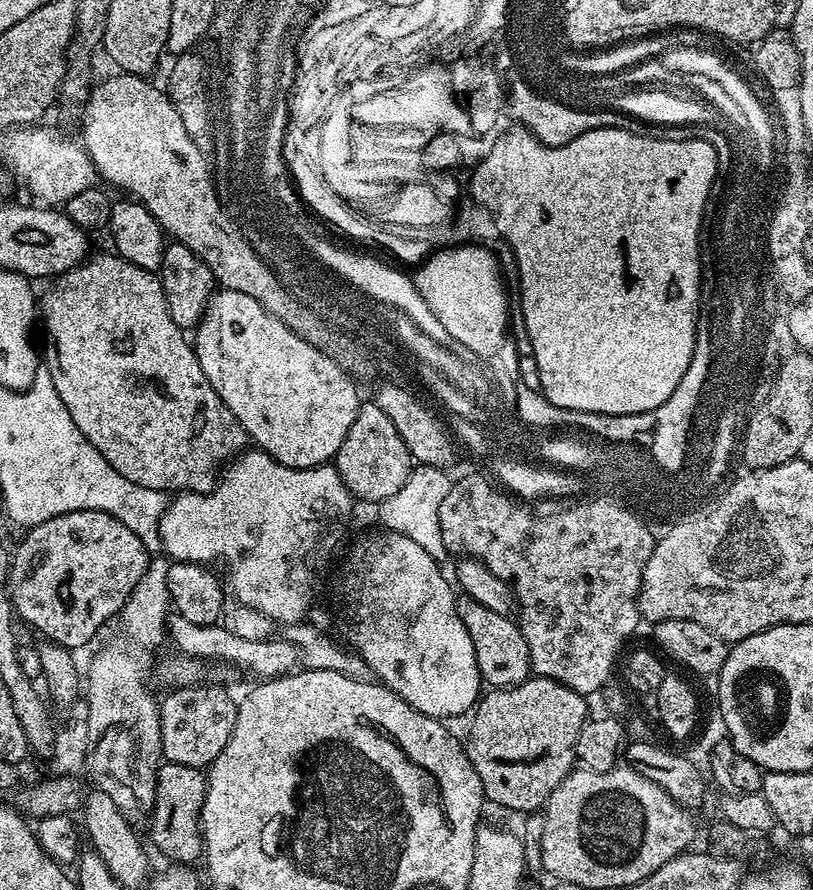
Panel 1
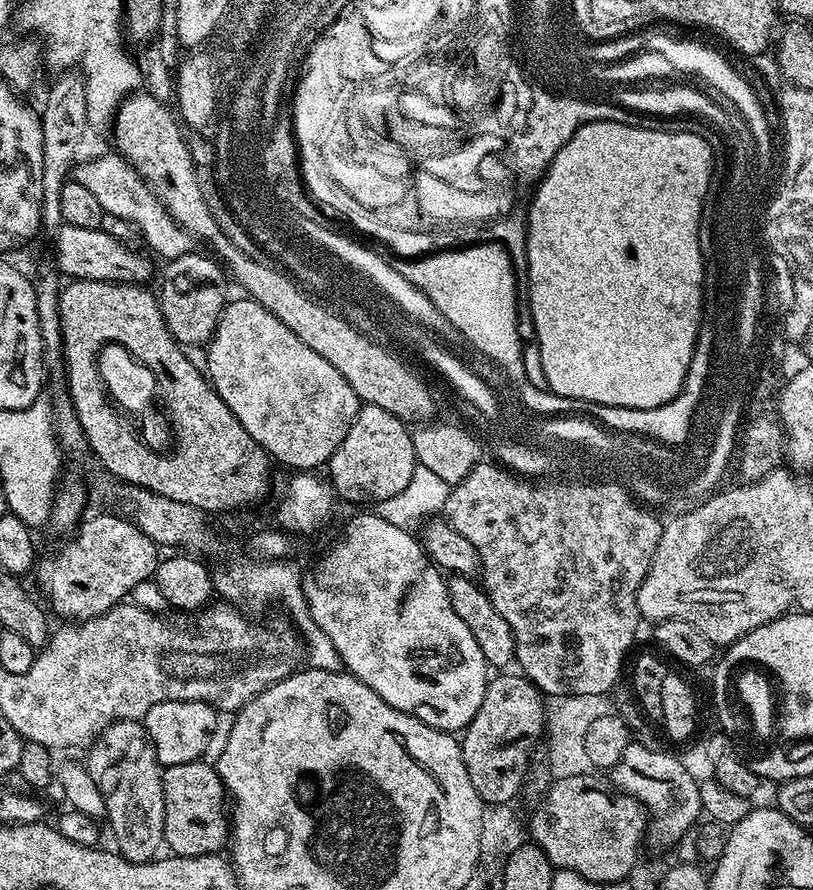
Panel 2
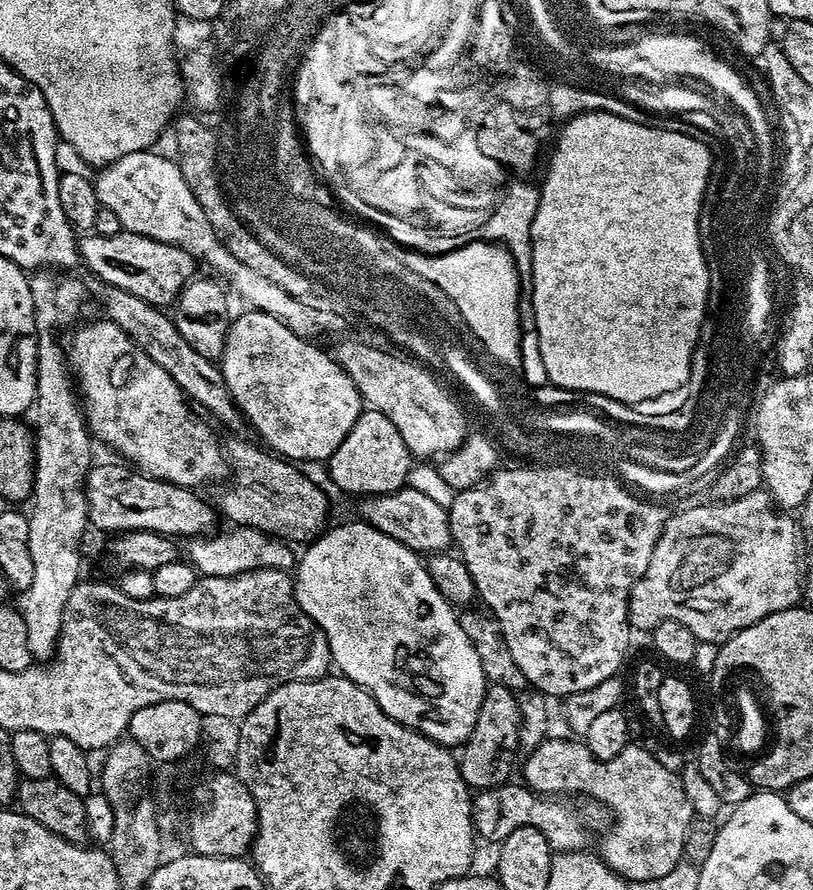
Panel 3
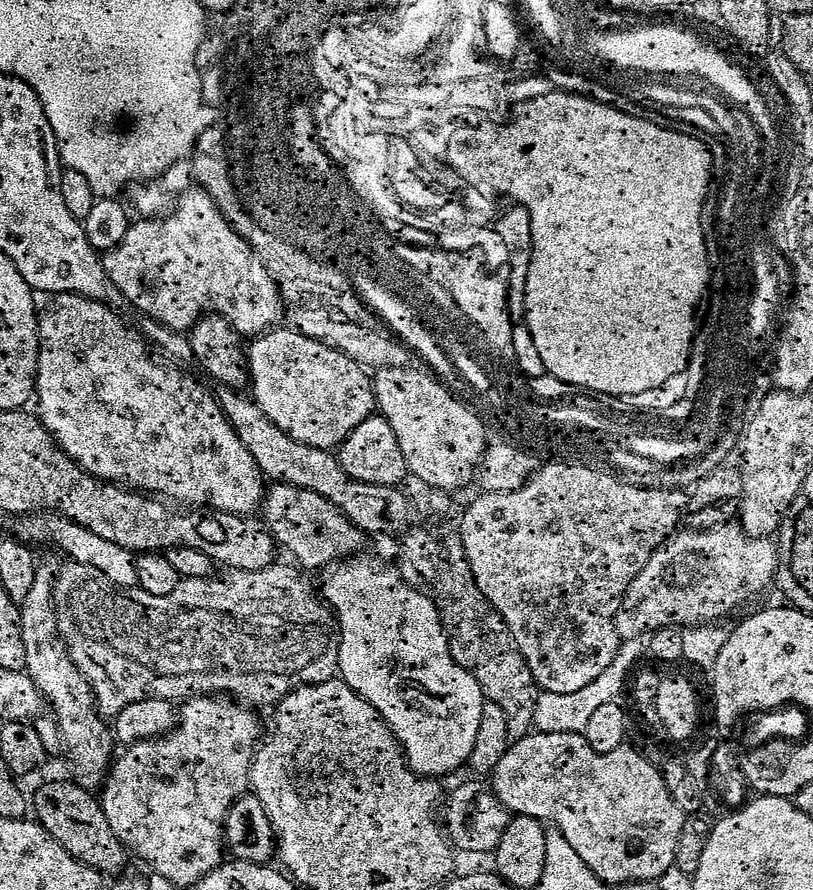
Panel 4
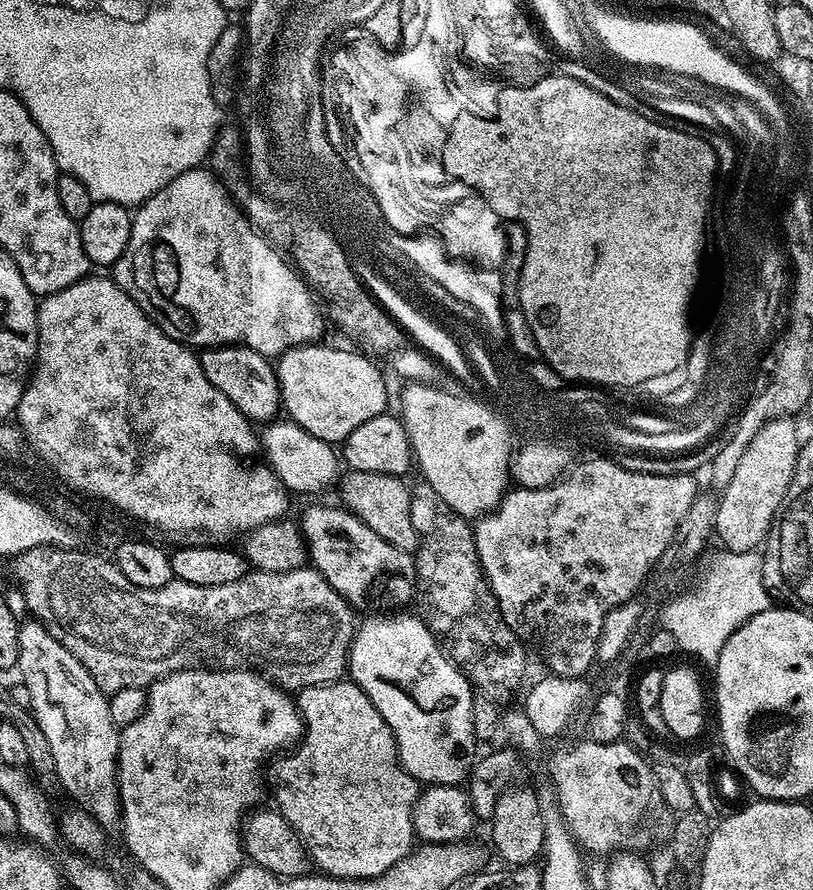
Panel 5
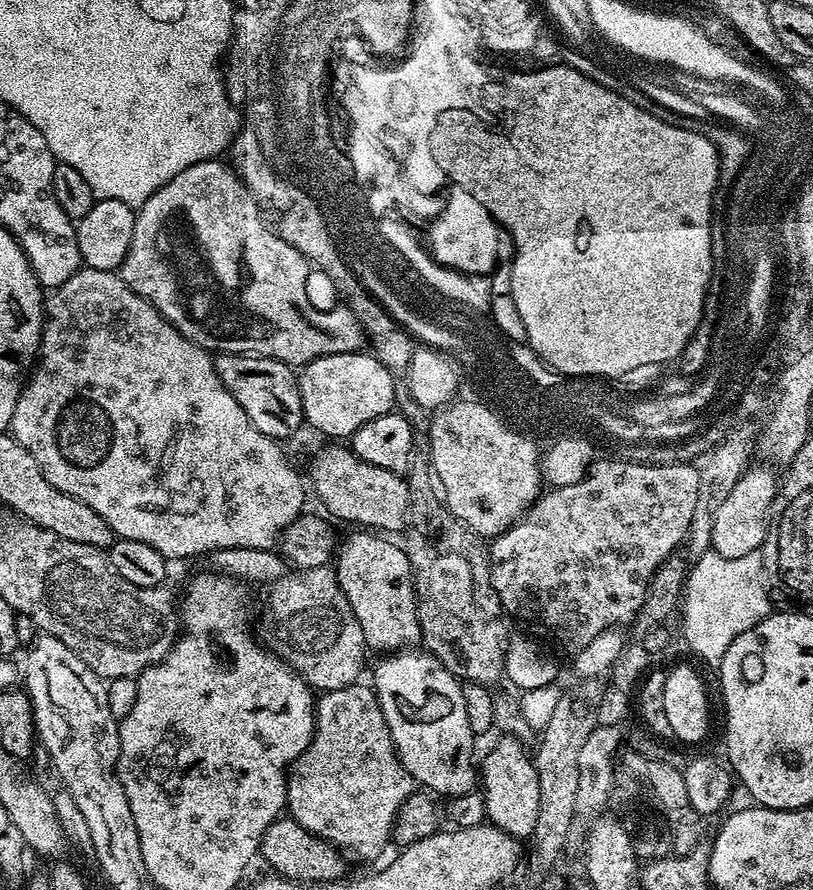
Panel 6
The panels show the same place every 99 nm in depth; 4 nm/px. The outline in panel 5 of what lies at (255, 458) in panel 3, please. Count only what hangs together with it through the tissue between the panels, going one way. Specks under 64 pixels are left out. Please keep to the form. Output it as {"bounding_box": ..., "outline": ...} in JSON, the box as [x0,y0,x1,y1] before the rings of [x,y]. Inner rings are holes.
{"bounding_box":[298,504,418,606],"outline":[[[316,504],[301,514],[300,520],[298,519],[298,527],[308,546],[311,567],[320,572],[322,578],[326,578],[326,582],[330,582],[330,586],[334,586],[336,593],[344,597],[349,604],[359,606],[373,596],[374,599],[381,600],[384,604],[404,606],[407,605],[404,603],[411,598],[412,592],[414,596],[414,589],[417,587],[418,581],[413,553],[403,552],[390,546],[390,542],[386,542],[386,538],[374,534],[374,530],[370,530],[370,526],[366,526],[366,522],[362,522],[347,508],[343,506],[327,508],[324,504]]]}

